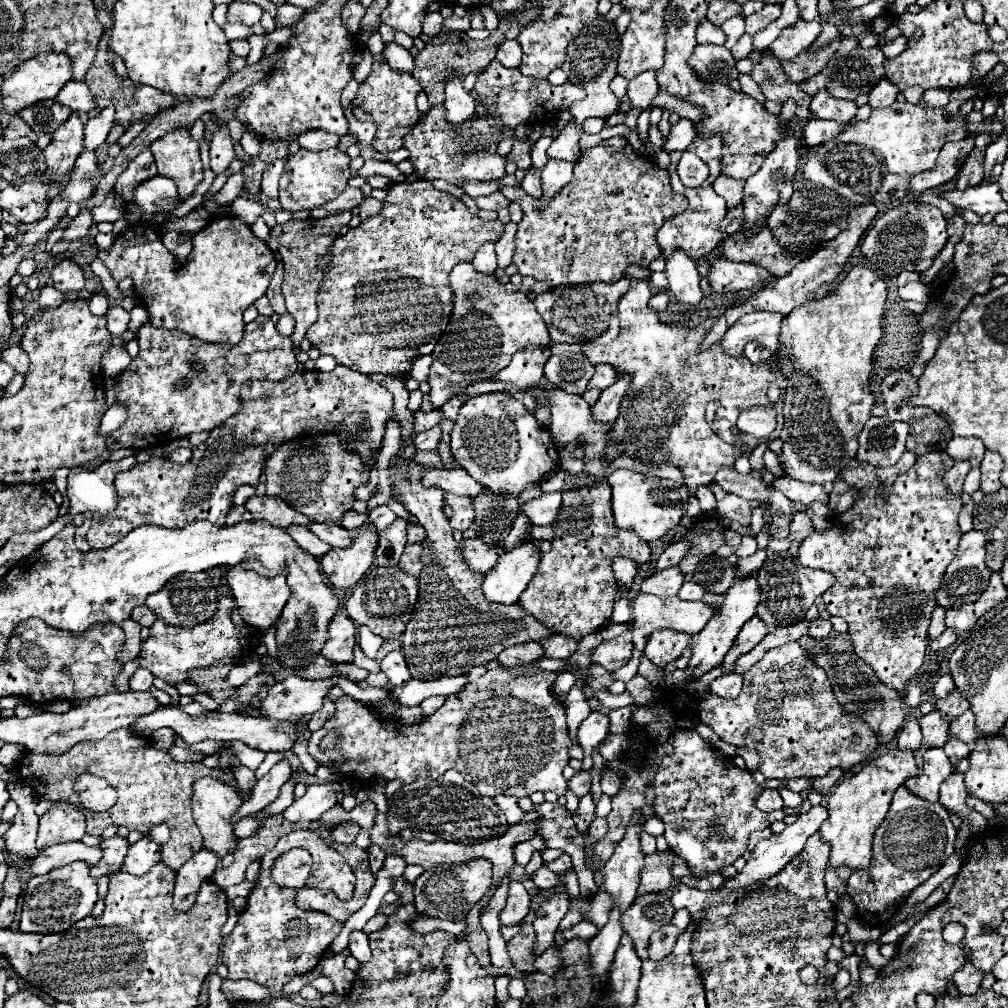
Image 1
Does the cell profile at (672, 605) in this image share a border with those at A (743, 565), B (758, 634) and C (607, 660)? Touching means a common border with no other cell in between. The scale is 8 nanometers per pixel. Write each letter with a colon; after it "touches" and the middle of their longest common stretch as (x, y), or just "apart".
A: apart
B: apart
C: touches (632, 637)

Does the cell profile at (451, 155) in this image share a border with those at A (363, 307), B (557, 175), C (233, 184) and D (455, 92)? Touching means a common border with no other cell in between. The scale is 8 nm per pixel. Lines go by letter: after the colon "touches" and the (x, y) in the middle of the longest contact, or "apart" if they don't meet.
A: touches (425, 179)
B: apart
C: apart
D: touches (451, 123)

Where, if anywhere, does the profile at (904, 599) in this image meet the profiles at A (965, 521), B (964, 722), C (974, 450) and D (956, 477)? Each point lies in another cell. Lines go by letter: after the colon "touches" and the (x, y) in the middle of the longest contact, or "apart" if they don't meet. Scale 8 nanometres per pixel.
A: touches (958, 522)
B: apart
C: touches (949, 456)
D: touches (943, 479)

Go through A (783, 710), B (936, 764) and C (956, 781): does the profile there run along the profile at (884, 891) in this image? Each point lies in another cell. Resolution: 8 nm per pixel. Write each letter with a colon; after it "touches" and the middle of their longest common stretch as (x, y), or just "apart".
A: apart
B: touches (918, 796)
C: touches (944, 806)

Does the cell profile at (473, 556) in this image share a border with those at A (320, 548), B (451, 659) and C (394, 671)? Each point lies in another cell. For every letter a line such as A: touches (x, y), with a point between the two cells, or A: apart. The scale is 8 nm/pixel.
A: apart
B: touches (467, 562)
C: apart

